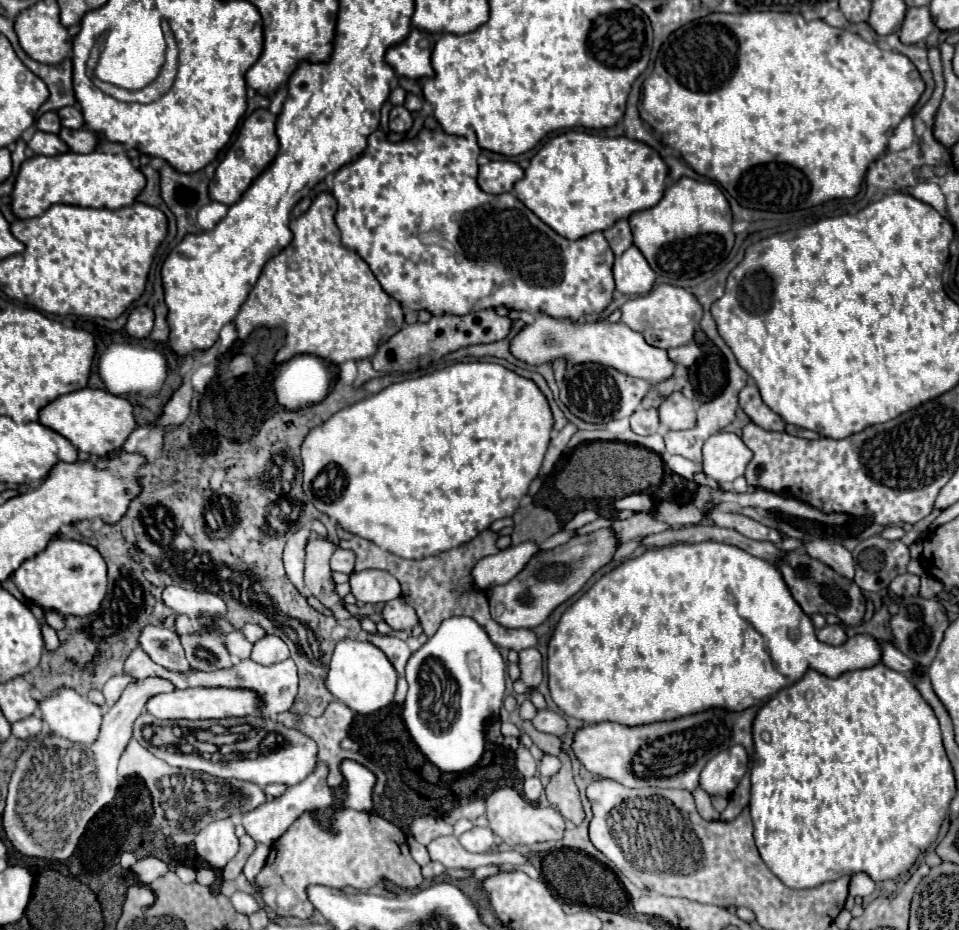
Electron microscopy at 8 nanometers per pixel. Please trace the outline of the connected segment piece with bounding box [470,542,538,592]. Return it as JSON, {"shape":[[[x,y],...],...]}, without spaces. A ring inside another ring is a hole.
{"shape":[[[522,542],[518,546],[510,546],[506,550],[500,550],[494,556],[482,558],[474,568],[472,568],[472,580],[478,590],[488,592],[492,586],[506,584],[516,576],[524,564],[538,552],[538,546],[532,542]]]}

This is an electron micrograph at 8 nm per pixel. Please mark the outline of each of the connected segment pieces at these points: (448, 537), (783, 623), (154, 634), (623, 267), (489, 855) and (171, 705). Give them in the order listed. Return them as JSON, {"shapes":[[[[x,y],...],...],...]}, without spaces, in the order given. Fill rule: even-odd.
{"shapes":[[[[456,362],[442,370],[434,370],[432,374],[424,374],[414,380],[392,384],[380,390],[378,394],[366,396],[364,400],[338,410],[324,424],[312,428],[300,446],[302,474],[304,474],[302,490],[316,510],[334,518],[346,532],[366,538],[386,552],[392,552],[396,556],[410,558],[410,560],[436,556],[454,546],[470,542],[480,532],[484,532],[494,520],[514,514],[514,510],[520,504],[520,498],[528,492],[530,482],[538,476],[538,470],[544,460],[544,452],[550,442],[552,422],[554,420],[552,420],[550,406],[544,394],[538,390],[538,386],[532,380],[526,380],[494,362]]],[[[700,542],[700,544],[674,544],[666,548],[646,550],[642,556],[622,562],[612,572],[596,580],[594,586],[562,614],[548,642],[548,686],[550,686],[552,700],[568,716],[574,716],[590,724],[610,720],[610,722],[618,722],[624,726],[642,726],[642,724],[652,724],[652,722],[676,720],[676,718],[690,716],[690,714],[700,714],[710,708],[724,708],[728,712],[744,712],[772,698],[778,690],[792,686],[808,670],[816,670],[824,676],[836,678],[846,670],[868,668],[878,662],[880,662],[880,646],[868,634],[856,634],[840,646],[830,646],[830,644],[820,642],[814,634],[814,624],[810,616],[806,616],[802,608],[796,604],[796,600],[792,600],[792,594],[788,592],[788,586],[784,584],[774,564],[762,558],[756,558],[736,546],[728,546],[722,542]]],[[[146,626],[140,632],[138,646],[160,666],[166,670],[178,670],[186,672],[190,670],[182,642],[176,632],[164,628],[164,626]]],[[[630,246],[622,256],[616,258],[612,272],[616,280],[616,290],[628,296],[650,292],[656,280],[654,270],[648,266],[646,258],[636,246]]],[[[440,836],[432,840],[426,846],[428,854],[432,860],[442,862],[446,868],[466,868],[466,870],[476,870],[480,866],[490,866],[490,864],[524,864],[526,856],[520,852],[486,852],[486,854],[472,854],[464,850],[458,842],[456,836]]],[[[186,688],[186,690],[172,690],[166,694],[156,694],[146,702],[146,710],[160,718],[160,720],[206,720],[206,718],[232,718],[232,716],[246,716],[258,714],[260,698],[248,690],[230,690],[230,688]]]]}

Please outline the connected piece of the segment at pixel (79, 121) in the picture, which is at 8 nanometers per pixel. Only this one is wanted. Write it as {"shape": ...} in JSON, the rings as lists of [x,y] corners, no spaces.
{"shape":[[[64,106],[58,110],[58,116],[60,116],[60,124],[64,128],[82,128],[84,124],[84,118],[82,118],[82,112],[76,108],[76,106]]]}

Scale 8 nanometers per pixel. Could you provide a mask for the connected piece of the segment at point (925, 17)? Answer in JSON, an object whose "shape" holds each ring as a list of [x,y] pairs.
{"shape":[[[928,6],[908,8],[898,36],[900,36],[902,44],[918,44],[918,42],[926,40],[932,30],[934,30],[934,24],[932,24]]]}

